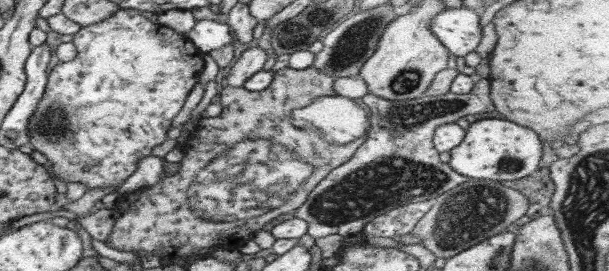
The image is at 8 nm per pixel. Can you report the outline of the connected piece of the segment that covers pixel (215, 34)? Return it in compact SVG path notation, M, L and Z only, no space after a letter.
M202 19L194 21L195 25L185 37L193 44L193 47L200 50L202 54L208 51L220 49L225 45L232 45L233 35L231 30L224 23Z

